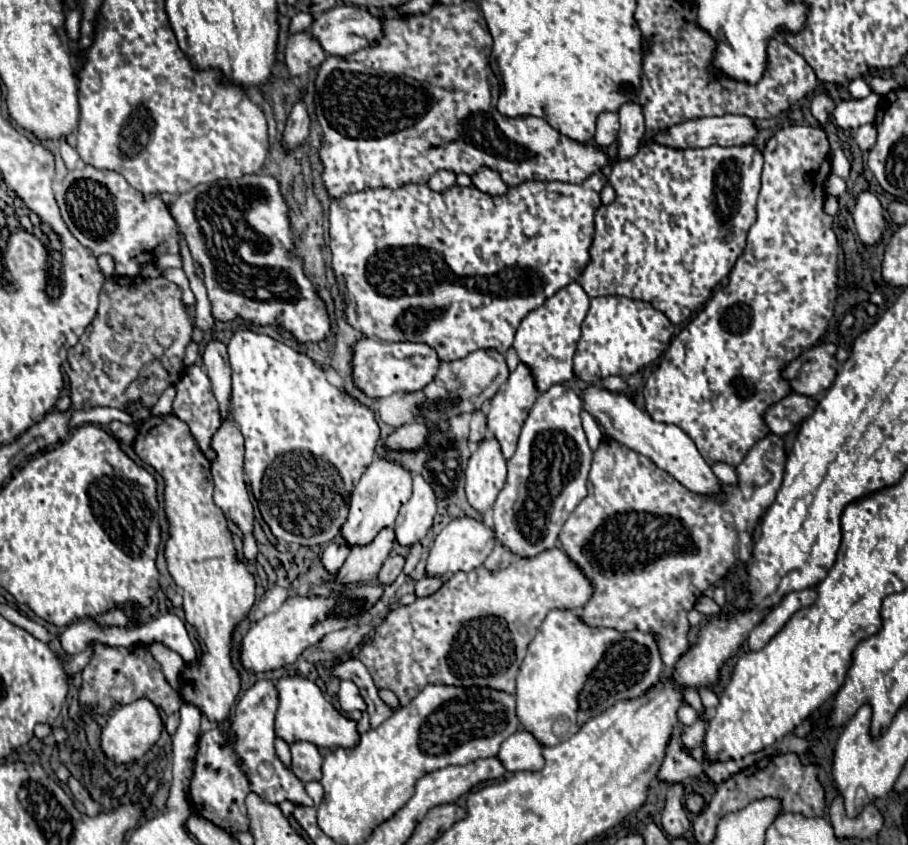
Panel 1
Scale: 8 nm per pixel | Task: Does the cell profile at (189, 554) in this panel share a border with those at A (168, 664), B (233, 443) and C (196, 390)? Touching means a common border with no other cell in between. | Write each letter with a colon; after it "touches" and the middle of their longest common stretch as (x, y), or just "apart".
A: touches (180, 678)
B: touches (212, 494)
C: touches (189, 432)

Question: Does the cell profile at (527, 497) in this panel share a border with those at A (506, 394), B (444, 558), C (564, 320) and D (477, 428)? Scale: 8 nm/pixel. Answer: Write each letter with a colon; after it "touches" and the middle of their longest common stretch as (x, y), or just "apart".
A: touches (522, 426)
B: touches (494, 534)
C: touches (549, 388)
D: apart

